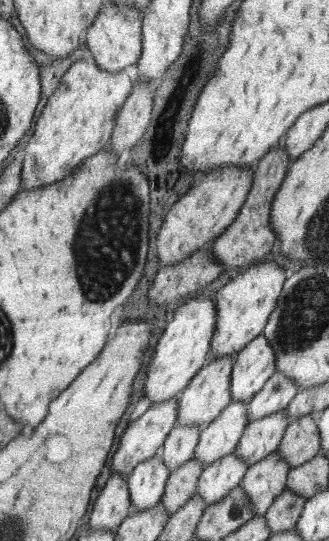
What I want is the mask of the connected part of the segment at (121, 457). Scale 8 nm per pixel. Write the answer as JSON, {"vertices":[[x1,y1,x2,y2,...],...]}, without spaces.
{"vertices":[[178,397,151,404,147,411,126,427,120,438,117,452,112,455,111,474,120,472,128,476,135,470,135,467,161,452,167,437,178,424,179,403,180,399]]}

